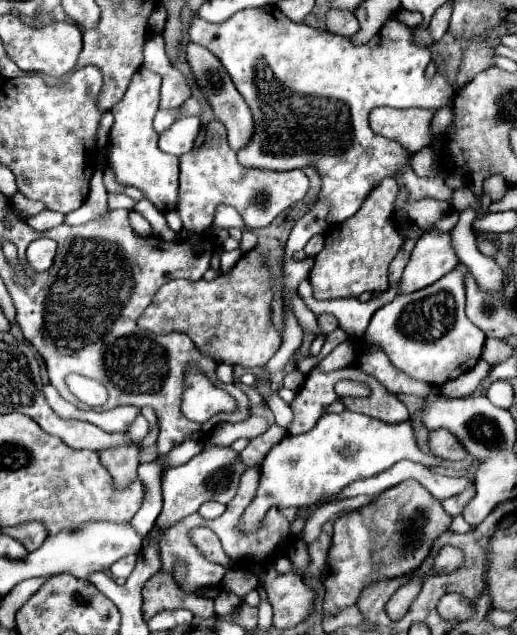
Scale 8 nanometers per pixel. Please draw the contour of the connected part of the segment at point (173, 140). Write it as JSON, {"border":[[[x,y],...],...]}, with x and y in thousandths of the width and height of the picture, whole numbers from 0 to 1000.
{"border":[[[354,184],[342,187],[323,206],[311,209],[308,216],[308,235],[331,244],[358,244],[369,238],[377,216],[389,203],[389,187],[385,184]]]}

